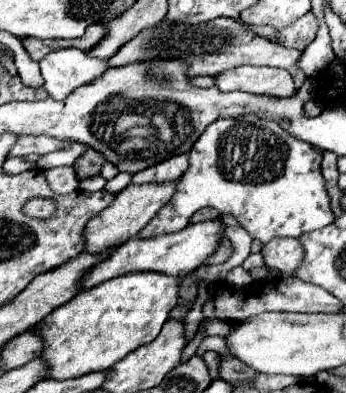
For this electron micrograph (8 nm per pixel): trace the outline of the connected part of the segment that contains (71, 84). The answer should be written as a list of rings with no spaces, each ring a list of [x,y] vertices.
[[[65,48],[49,52],[41,62],[41,74],[45,78],[45,90],[53,100],[65,100],[77,88],[97,80],[109,68],[107,60],[97,60],[83,50]]]

